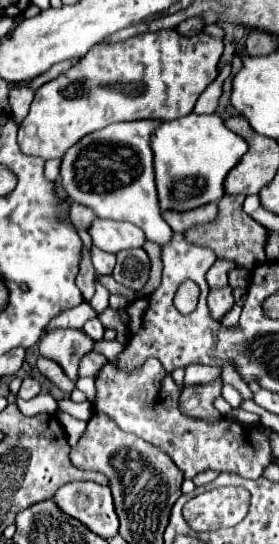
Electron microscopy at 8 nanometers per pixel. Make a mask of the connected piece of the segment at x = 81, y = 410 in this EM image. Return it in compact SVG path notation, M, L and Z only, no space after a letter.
M62 399L62 401L58 401L58 407L60 409L64 409L66 413L70 413L72 417L76 417L76 419L80 419L80 421L88 421L90 417L92 417L92 405L88 403L88 401L84 401L84 403L74 403L74 401L70 401L70 399Z

